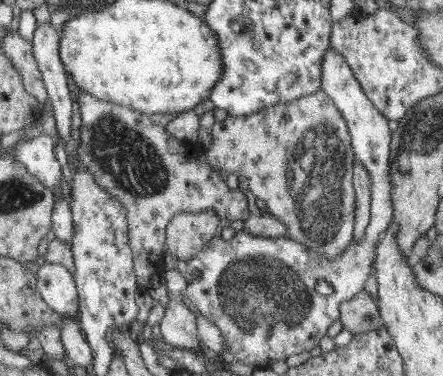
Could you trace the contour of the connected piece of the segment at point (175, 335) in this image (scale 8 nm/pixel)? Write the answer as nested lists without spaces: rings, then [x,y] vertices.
[[[170,294],[170,303],[158,335],[165,346],[193,350],[203,345],[197,323],[199,315],[187,305],[180,294]]]

